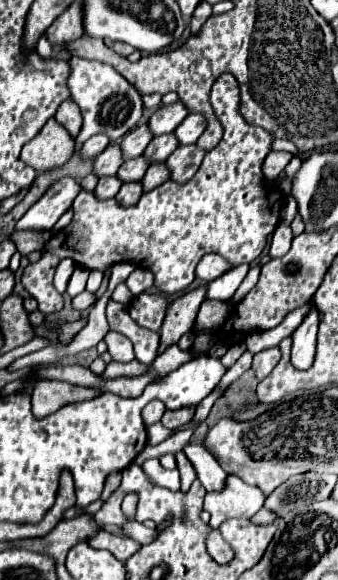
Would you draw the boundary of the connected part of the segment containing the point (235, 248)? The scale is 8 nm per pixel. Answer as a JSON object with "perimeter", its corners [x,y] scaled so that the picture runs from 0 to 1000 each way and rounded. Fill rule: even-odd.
{"perimeter":[[[660,128],[636,138],[624,152],[624,183],[642,203],[654,207],[666,231],[660,241],[624,262],[612,262],[583,300],[547,317],[494,310],[459,328],[429,331],[411,341],[411,348],[393,355],[358,355],[340,341],[293,345],[275,338],[275,331],[257,328],[234,331],[234,338],[216,348],[210,386],[192,397],[169,400],[127,424],[121,445],[86,455],[62,476],[62,490],[109,517],[109,531],[133,545],[175,538],[186,531],[186,510],[157,493],[157,472],[186,445],[216,445],[222,455],[293,469],[311,469],[322,459],[346,452],[399,452],[405,459],[423,455],[423,462],[459,472],[459,493],[482,500],[482,507],[518,507],[547,500],[577,483],[577,459],[607,438],[624,434],[648,438],[666,448],[678,448],[689,459],[707,459],[707,455],[743,455],[778,434],[796,403],[808,403],[831,383],[831,362],[843,355],[843,331],[814,321],[790,324],[772,290],[778,272],[790,272],[790,266],[802,262],[802,248],[814,238],[802,228],[731,214],[725,203],[707,197],[707,148],[683,128]]]}

